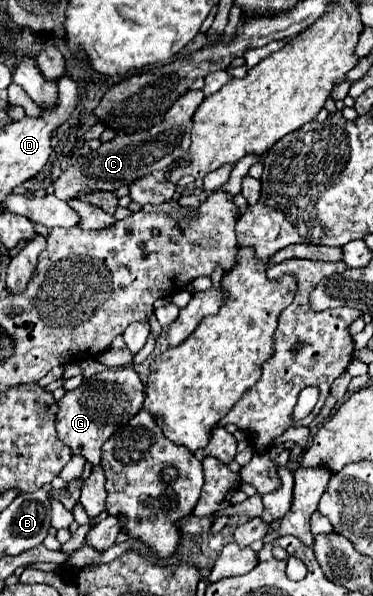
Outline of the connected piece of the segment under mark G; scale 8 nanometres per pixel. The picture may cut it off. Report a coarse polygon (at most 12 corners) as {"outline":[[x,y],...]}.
{"outline":[[132,367],[102,371],[58,401],[58,439],[92,467],[144,407]]}

